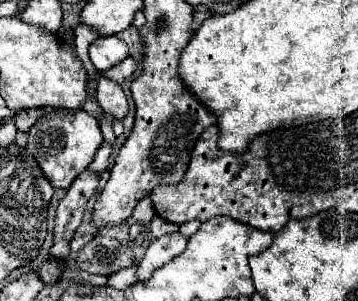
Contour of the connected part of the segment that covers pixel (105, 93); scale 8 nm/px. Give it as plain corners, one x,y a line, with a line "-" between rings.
100,77
98,89
96,89
96,99
102,105
102,109
116,119
124,119
128,115
128,101
122,91
122,87
110,79

